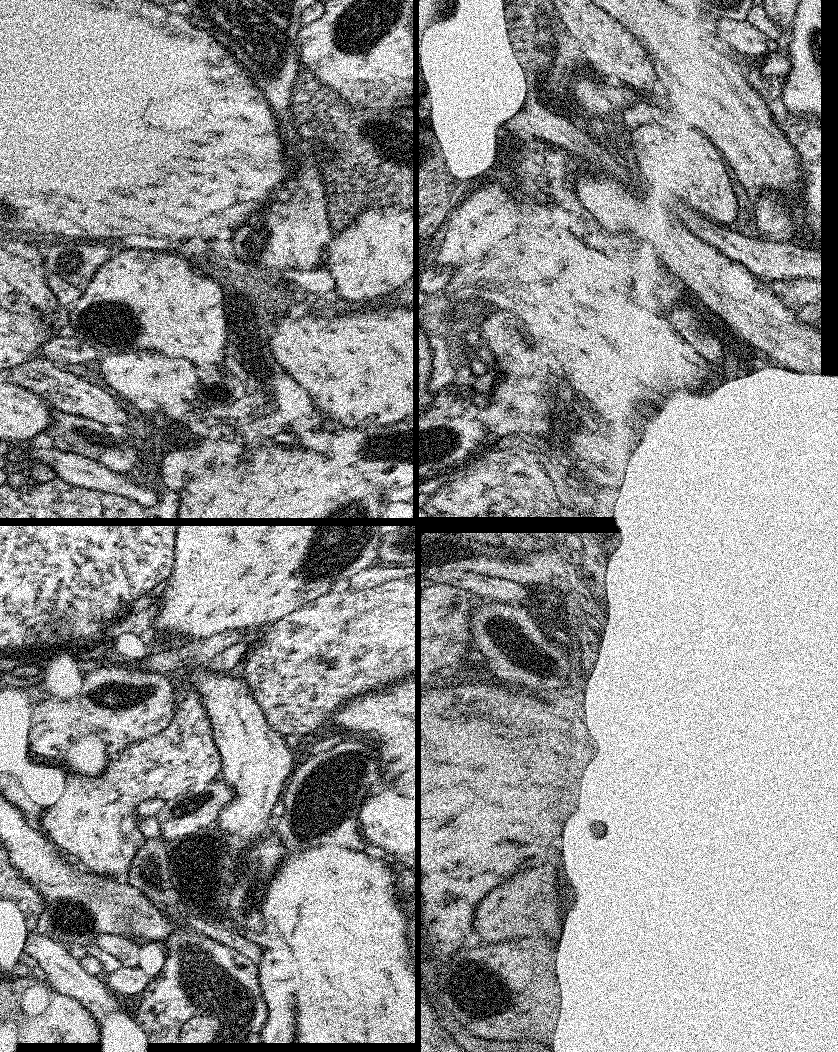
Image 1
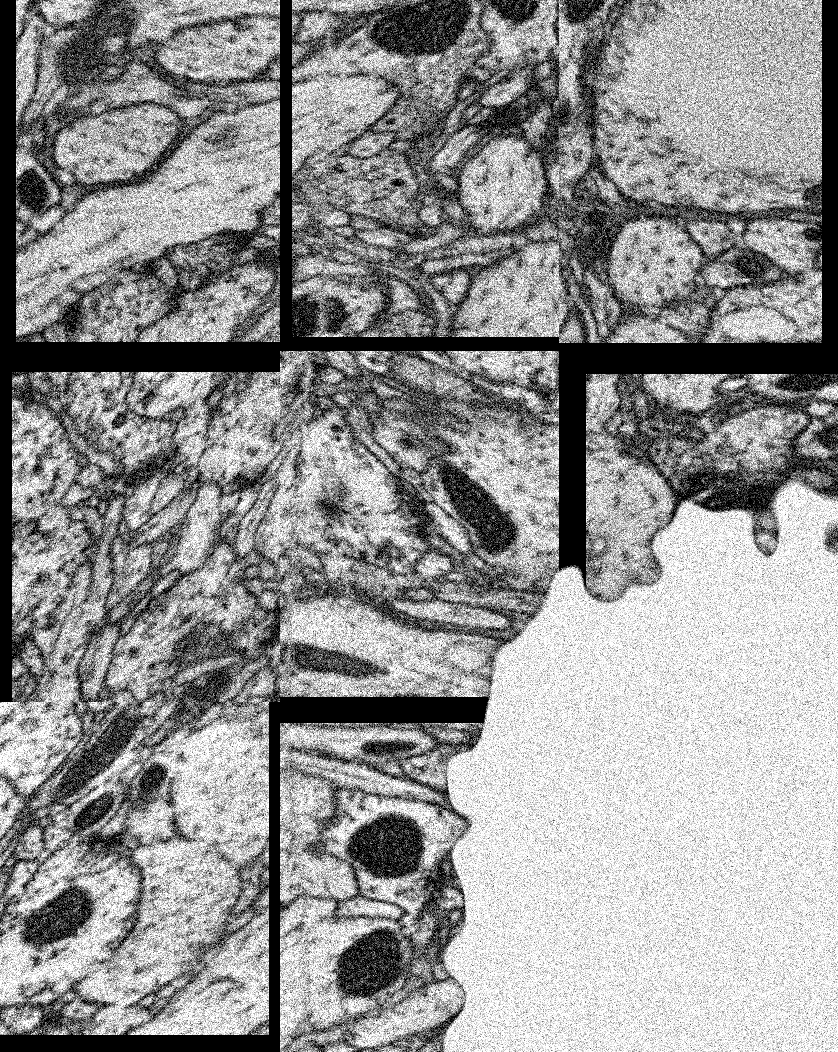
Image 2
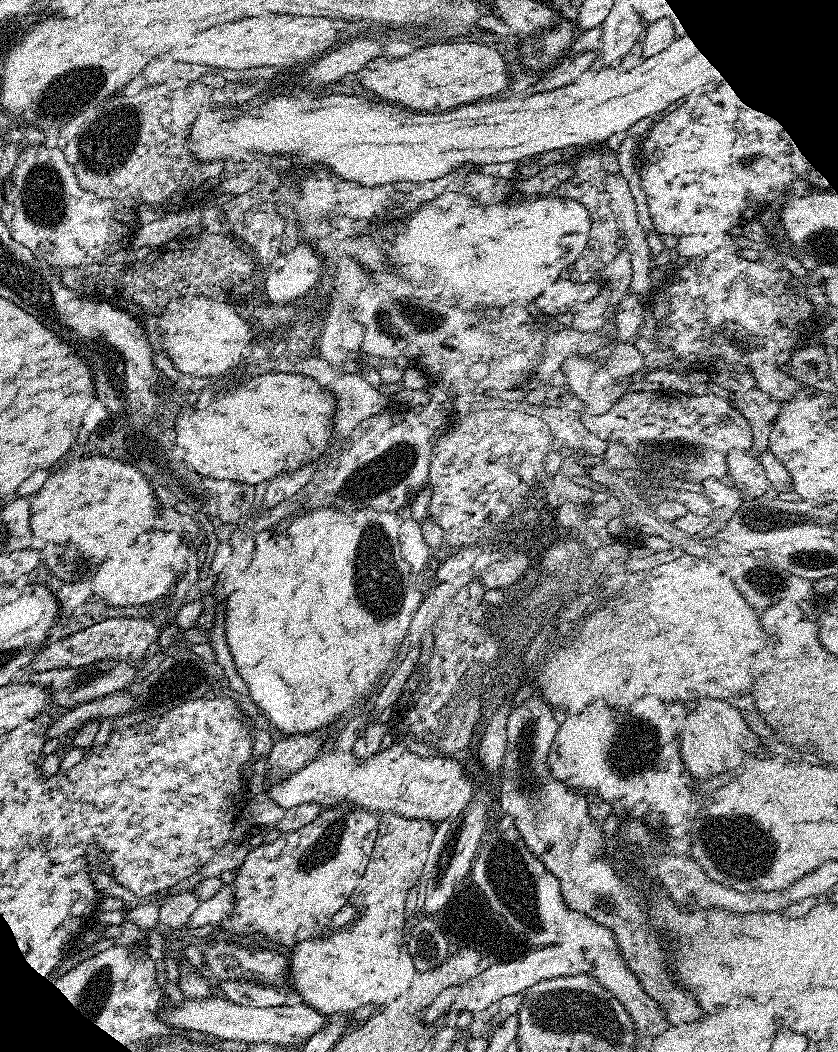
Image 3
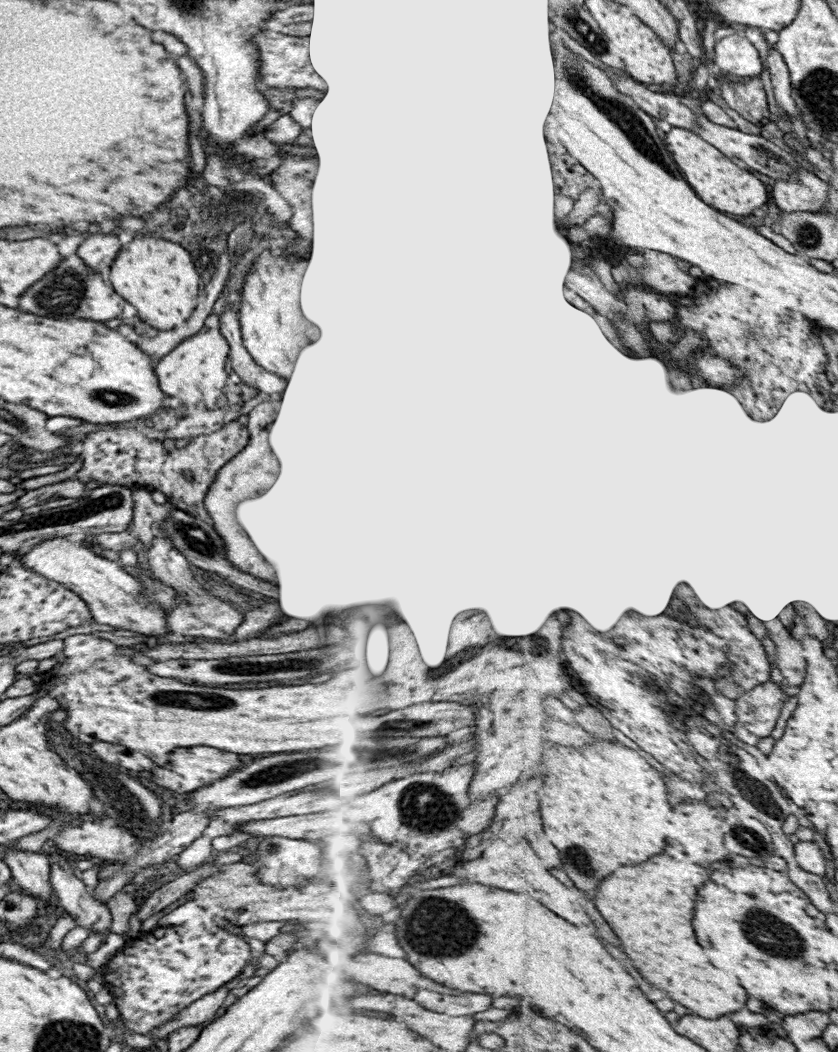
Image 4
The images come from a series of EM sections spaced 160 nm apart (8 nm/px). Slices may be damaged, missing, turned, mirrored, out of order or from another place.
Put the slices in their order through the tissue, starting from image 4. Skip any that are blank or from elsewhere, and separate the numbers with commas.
4, 2, 3, 1

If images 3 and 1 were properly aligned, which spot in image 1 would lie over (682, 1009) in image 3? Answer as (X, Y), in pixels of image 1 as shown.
(309, 1037)

